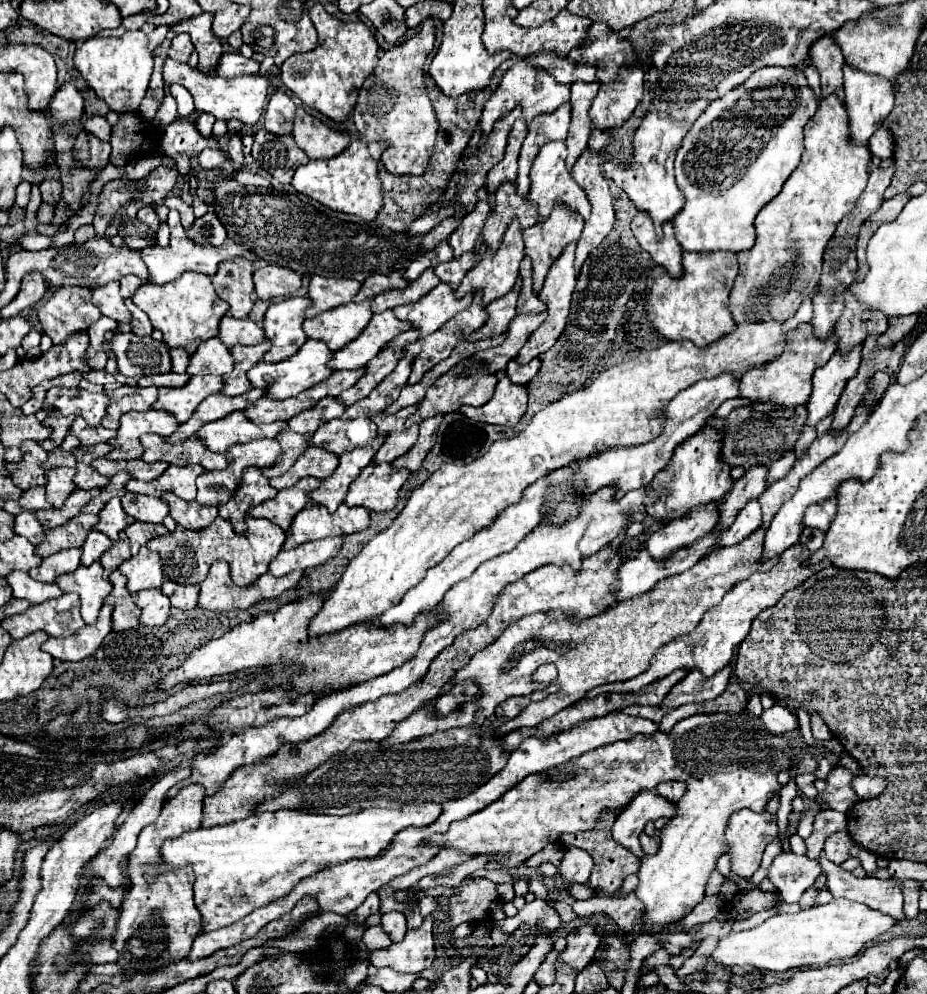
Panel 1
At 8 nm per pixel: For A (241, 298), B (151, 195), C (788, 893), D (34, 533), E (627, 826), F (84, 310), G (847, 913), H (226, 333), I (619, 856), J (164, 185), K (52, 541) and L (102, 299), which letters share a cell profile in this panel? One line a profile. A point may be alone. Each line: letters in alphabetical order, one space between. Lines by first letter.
A
B J
C
D
E
F
G
H
I
K
L

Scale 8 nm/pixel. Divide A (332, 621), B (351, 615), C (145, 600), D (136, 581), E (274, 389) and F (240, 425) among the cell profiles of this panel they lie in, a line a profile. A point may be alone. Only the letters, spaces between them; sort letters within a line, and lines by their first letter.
A B
C
D
E
F

